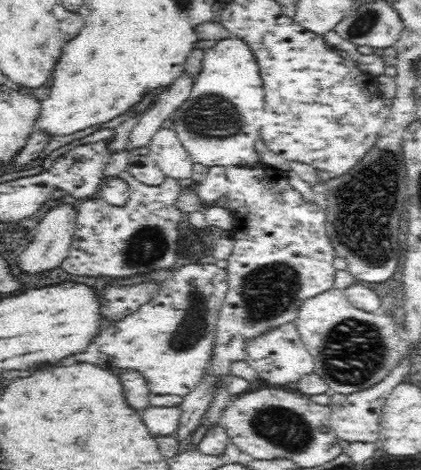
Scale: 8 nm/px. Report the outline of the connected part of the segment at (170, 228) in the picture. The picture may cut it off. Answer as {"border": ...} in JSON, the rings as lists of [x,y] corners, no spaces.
{"border":[[[122,170],[122,172],[118,172],[116,176],[118,179],[122,179],[126,185],[128,185],[129,197],[127,203],[124,207],[113,207],[107,205],[106,202],[102,199],[86,199],[81,204],[78,204],[78,207],[74,208],[74,224],[72,224],[72,234],[70,234],[71,238],[68,243],[68,252],[66,252],[66,256],[64,256],[64,260],[60,264],[68,273],[71,274],[84,274],[84,276],[97,276],[97,275],[105,275],[109,276],[109,278],[116,278],[116,276],[126,276],[126,274],[148,274],[150,270],[154,270],[154,268],[163,268],[163,269],[173,269],[176,264],[176,250],[179,241],[179,235],[177,231],[177,224],[186,217],[186,215],[179,211],[175,203],[177,201],[178,196],[180,195],[182,188],[179,187],[176,179],[165,178],[164,182],[160,186],[148,186],[138,182],[128,171]]]}

